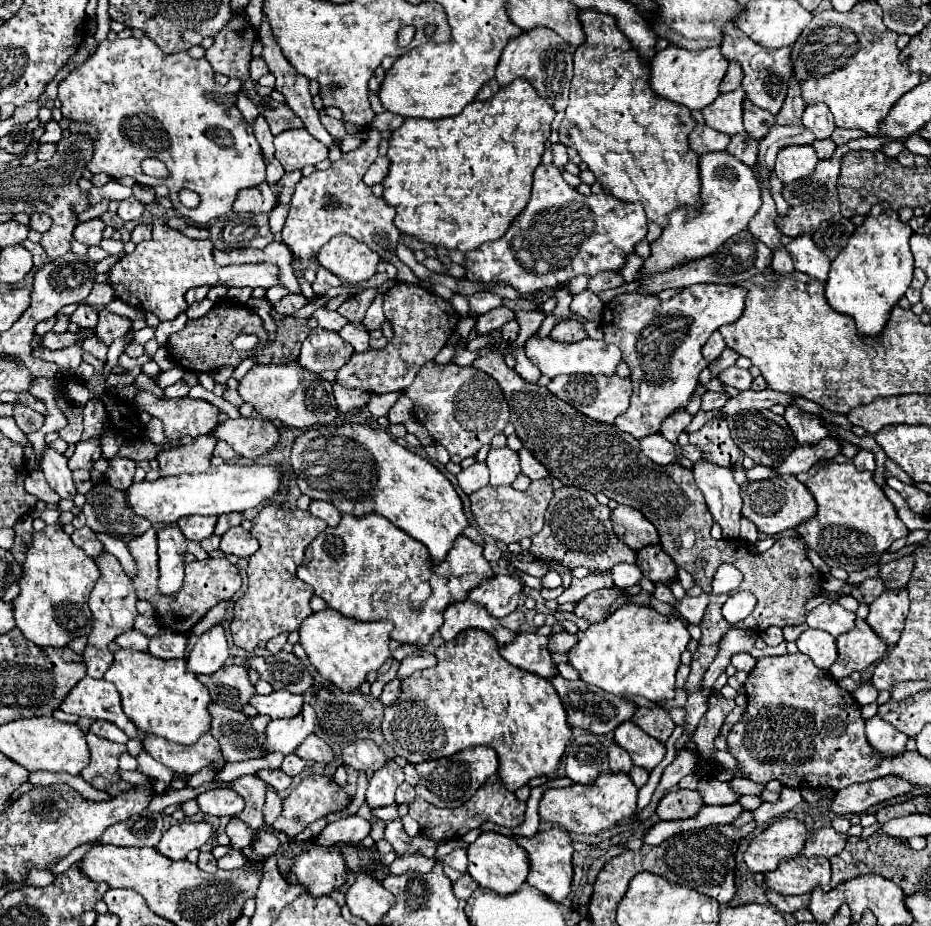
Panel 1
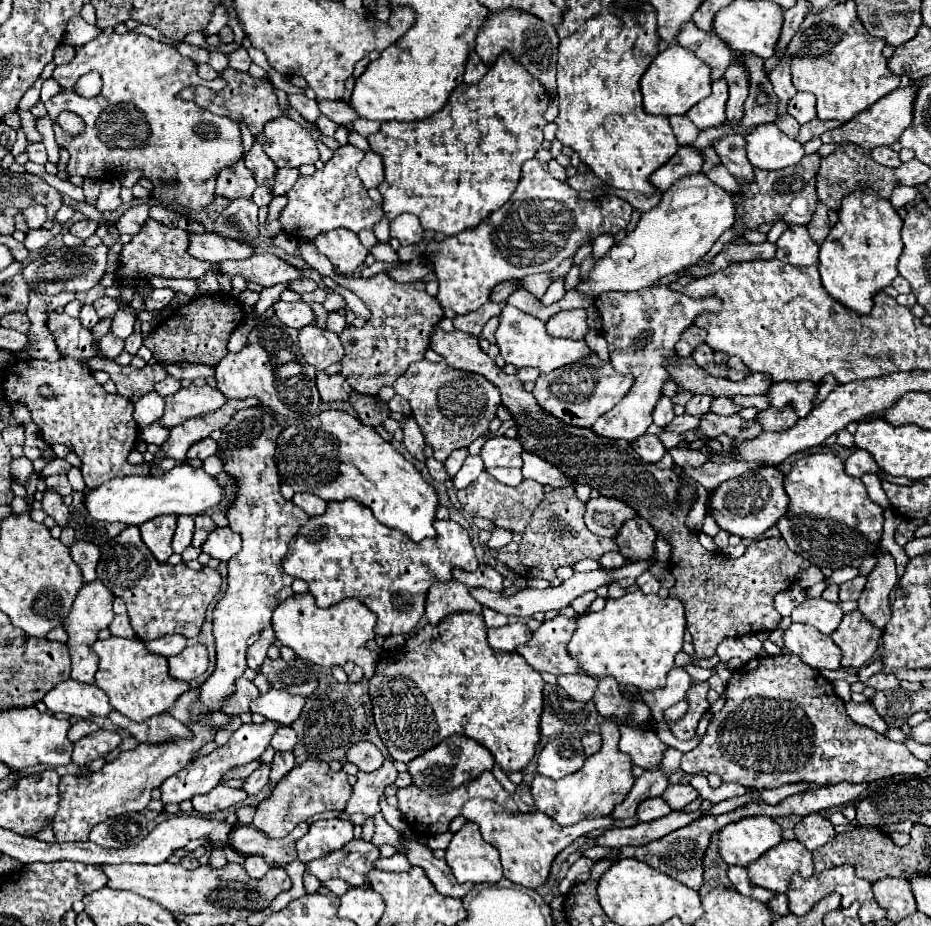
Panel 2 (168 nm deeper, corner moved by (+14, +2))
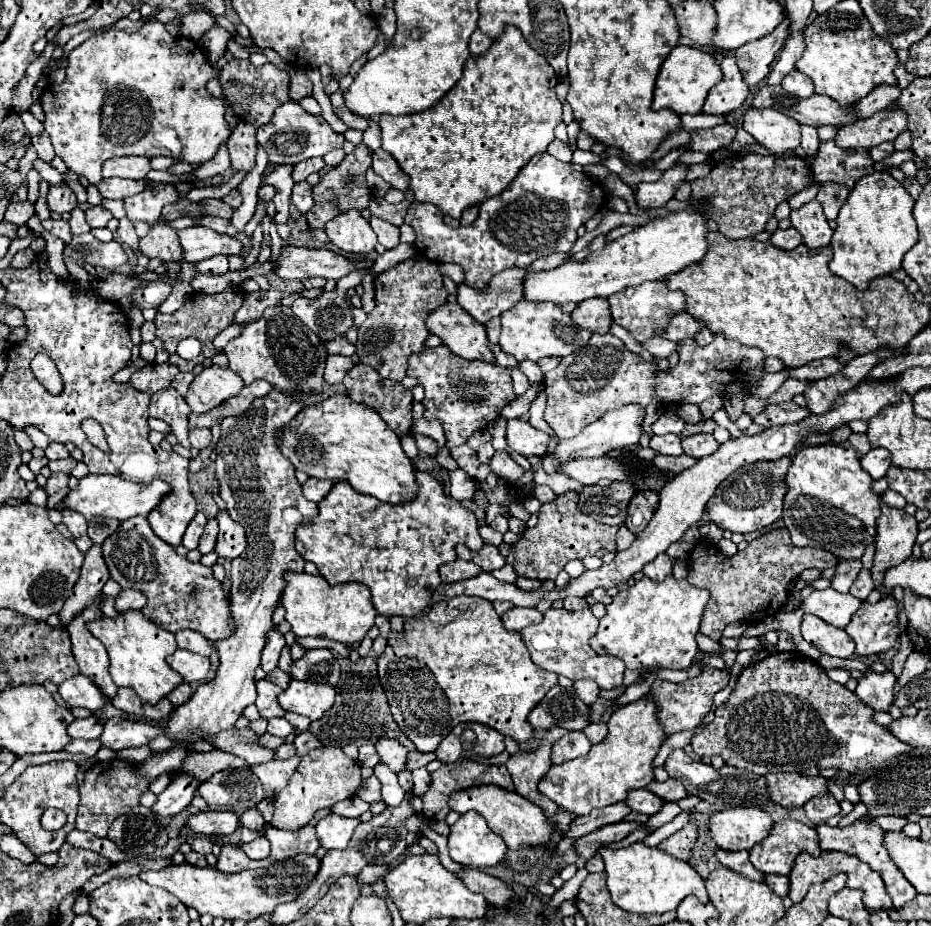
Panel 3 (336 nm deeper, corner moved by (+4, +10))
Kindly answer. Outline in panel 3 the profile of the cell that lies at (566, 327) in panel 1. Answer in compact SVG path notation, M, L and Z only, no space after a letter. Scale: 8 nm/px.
M604 298L584 300L582 304L578 304L572 310L570 318L580 328L586 328L586 330L598 332L598 334L606 334L610 330L610 322L612 322L610 306L608 306L608 300L604 300Z

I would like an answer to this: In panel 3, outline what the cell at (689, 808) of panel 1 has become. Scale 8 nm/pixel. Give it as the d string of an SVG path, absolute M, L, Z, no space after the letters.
M646 788L646 790L630 790L630 798L626 798L626 804L636 812L652 816L664 806L664 800Z

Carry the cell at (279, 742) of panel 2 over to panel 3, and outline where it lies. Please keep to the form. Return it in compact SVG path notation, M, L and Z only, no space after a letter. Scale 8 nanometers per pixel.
M270 718L268 720L268 732L274 734L274 736L280 736L280 738L286 738L288 734L292 734L296 728L284 720L284 718Z

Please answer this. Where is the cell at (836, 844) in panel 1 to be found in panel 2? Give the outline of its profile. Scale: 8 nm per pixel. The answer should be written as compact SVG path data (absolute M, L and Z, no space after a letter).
M818 812L804 816L794 826L794 834L796 834L796 840L802 842L810 852L824 846L826 842L830 842L836 836L832 822L828 818L824 818L824 816L820 816Z

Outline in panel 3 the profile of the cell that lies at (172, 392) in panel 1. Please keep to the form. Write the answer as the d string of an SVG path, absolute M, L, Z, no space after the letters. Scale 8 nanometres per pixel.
M180 372L180 374L176 374L176 378L172 380L172 386L184 396L186 390L188 390L188 386L192 384L192 380L194 380L194 374L192 374L192 372Z

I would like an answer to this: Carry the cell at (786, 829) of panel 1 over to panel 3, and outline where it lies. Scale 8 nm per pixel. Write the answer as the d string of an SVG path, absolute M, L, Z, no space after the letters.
M736 806L716 812L710 820L710 832L714 842L722 850L750 850L762 842L774 826L770 812L762 808Z

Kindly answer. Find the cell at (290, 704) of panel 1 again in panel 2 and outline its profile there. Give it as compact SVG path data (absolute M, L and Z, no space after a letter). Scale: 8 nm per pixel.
M272 688L268 694L262 694L250 702L250 712L262 714L268 720L280 722L284 726L292 726L304 708L304 702L304 696L292 696L286 690Z

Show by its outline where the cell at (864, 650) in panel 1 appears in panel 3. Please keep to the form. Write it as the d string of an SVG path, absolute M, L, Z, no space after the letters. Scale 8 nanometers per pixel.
M884 596L876 604L864 602L852 616L846 632L856 642L858 656L888 652L898 640L898 618L894 596Z

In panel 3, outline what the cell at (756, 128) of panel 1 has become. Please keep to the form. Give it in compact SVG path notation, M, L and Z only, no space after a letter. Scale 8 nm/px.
M784 20L766 38L760 38L758 42L748 42L746 46L742 46L734 52L734 56L738 60L738 68L744 76L744 82L750 88L760 84L770 74L776 52L780 52L782 42L786 40L786 30L788 30L788 22Z

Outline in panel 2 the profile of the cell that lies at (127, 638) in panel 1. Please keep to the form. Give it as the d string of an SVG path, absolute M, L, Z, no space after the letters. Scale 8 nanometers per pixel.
M120 614L120 616L114 616L112 624L108 626L112 636L122 636L122 638L136 638L132 626L130 626L130 618L128 614Z

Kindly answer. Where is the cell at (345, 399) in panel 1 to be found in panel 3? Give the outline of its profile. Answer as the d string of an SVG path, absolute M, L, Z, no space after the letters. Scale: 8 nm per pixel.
M328 356L326 360L326 370L324 370L324 380L330 386L342 384L344 376L348 374L348 370L352 370L354 362L348 356Z

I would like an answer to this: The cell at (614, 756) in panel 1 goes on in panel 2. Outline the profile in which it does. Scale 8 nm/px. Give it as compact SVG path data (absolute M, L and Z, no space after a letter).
M584 734L584 736L582 736L582 746L584 746L584 754L586 754L586 756L596 754L596 752L600 750L600 746L602 746L600 734Z

